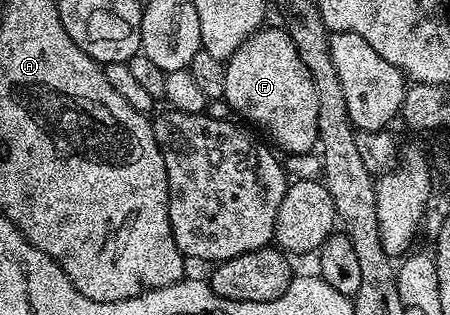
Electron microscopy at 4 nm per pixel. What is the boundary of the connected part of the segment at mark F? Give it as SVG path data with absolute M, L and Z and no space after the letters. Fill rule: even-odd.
M262 27L258 29L247 40L241 42L241 46L225 61L225 96L223 101L224 104L229 104L239 116L246 117L250 121L248 124L254 130L262 129L270 137L268 140L282 154L312 153L319 145L317 140L319 94L315 92L311 71L307 71L303 59L299 59L299 51L295 51L295 43L291 43L291 35L287 35L284 28L276 28Z

